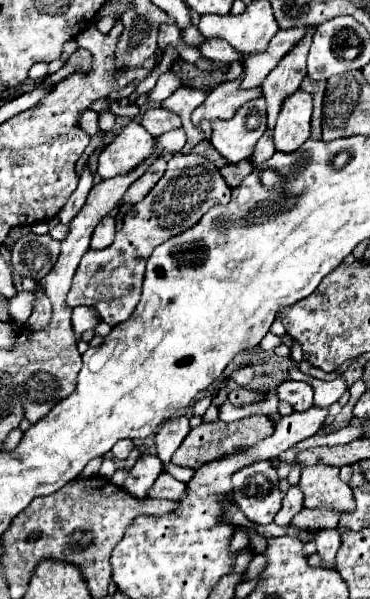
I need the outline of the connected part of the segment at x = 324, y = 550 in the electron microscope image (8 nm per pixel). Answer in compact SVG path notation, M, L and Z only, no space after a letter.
M318 530L318 532L312 532L312 536L316 542L318 554L322 558L322 568L336 568L334 558L336 558L336 552L340 550L338 532L336 530Z

